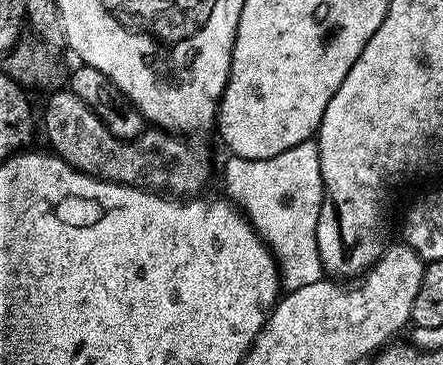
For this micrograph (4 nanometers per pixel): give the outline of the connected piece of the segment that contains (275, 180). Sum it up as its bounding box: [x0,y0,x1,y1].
[224,140,325,292]

